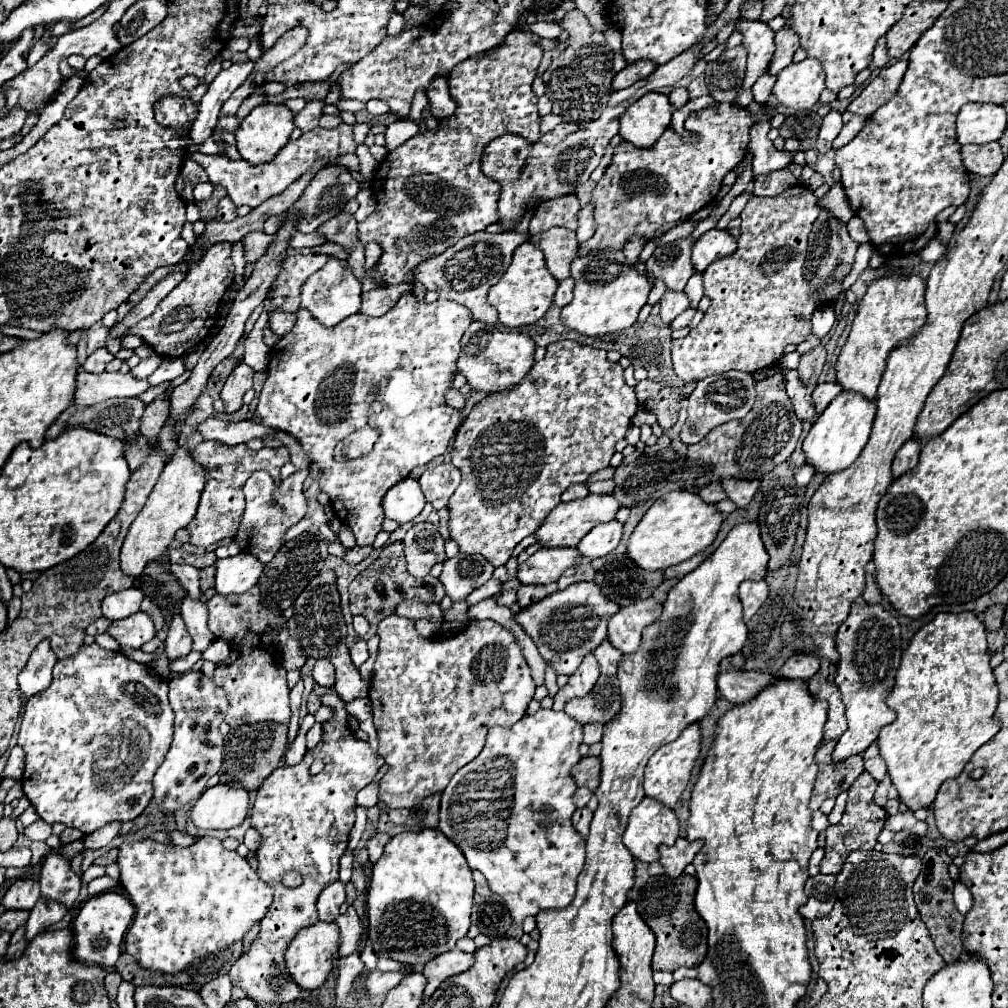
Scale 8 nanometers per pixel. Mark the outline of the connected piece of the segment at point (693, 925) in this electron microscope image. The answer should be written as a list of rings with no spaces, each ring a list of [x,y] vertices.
[[[681,874],[677,878],[655,876],[651,878],[637,896],[637,912],[657,938],[653,954],[653,970],[675,972],[681,966],[697,968],[707,954],[707,926],[697,914],[693,898],[697,892],[697,878]]]

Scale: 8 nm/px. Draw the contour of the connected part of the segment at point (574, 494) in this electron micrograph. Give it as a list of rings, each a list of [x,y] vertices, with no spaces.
[[[573,484],[573,486],[569,486],[569,488],[563,492],[561,501],[569,502],[573,500],[573,498],[581,498],[581,496],[587,496],[587,494],[589,494],[589,490],[587,490],[585,484]]]

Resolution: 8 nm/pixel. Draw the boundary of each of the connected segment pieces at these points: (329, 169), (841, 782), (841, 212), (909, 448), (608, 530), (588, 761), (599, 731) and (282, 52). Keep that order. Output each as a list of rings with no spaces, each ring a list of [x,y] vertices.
[[[325,166],[325,168],[321,168],[321,170],[311,178],[311,182],[309,182],[309,186],[305,188],[305,192],[301,194],[301,198],[299,198],[287,212],[283,212],[283,214],[279,214],[279,216],[271,216],[271,218],[265,222],[265,232],[267,232],[267,234],[275,234],[275,232],[283,226],[283,222],[285,222],[285,218],[287,218],[289,214],[297,214],[297,216],[299,216],[299,224],[295,226],[299,232],[303,232],[303,234],[315,232],[321,224],[325,224],[327,220],[331,220],[333,216],[337,216],[337,214],[343,210],[343,206],[345,206],[359,190],[361,190],[361,186],[353,180],[351,172],[349,172],[345,166]]]
[[[835,740],[825,742],[819,752],[817,752],[817,764],[819,764],[819,774],[817,774],[817,782],[815,782],[815,790],[813,790],[813,798],[809,808],[811,810],[819,810],[821,802],[827,798],[837,798],[843,790],[849,790],[849,786],[857,780],[857,776],[865,770],[863,768],[863,758],[855,756],[849,758],[847,762],[835,764],[831,760],[833,748],[835,748]]]
[[[833,184],[831,190],[829,190],[829,194],[823,196],[823,198],[819,198],[819,206],[823,210],[829,210],[837,220],[841,220],[845,224],[853,218],[853,210],[849,206],[849,200],[847,200],[845,190],[843,190],[841,184]]]
[[[911,438],[909,442],[905,442],[905,446],[899,448],[899,452],[893,460],[893,478],[903,476],[905,472],[909,472],[911,468],[917,466],[919,450],[921,450],[921,442],[915,440],[915,438]]]
[[[617,520],[599,524],[579,542],[577,550],[581,552],[581,556],[587,556],[591,560],[607,556],[609,552],[613,552],[617,548],[617,544],[621,540],[621,532],[623,532],[623,524],[619,524]]]
[[[595,756],[583,758],[575,770],[573,770],[573,778],[577,782],[577,786],[587,786],[589,790],[597,790],[599,780],[601,780],[601,762]]]
[[[599,722],[587,724],[587,726],[583,726],[583,732],[585,732],[583,744],[591,746],[591,744],[595,744],[595,742],[601,742],[601,736],[603,736],[603,724],[599,724]]]
[[[293,28],[289,30],[269,52],[265,52],[261,56],[261,60],[255,64],[255,82],[263,84],[265,82],[265,74],[275,68],[279,62],[283,62],[285,58],[293,56],[303,42],[307,40],[307,30],[305,28]]]

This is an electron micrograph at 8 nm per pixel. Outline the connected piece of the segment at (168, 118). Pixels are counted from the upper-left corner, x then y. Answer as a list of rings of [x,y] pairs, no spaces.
[[[163,96],[155,102],[155,120],[161,126],[189,126],[195,120],[197,104],[189,98]]]

